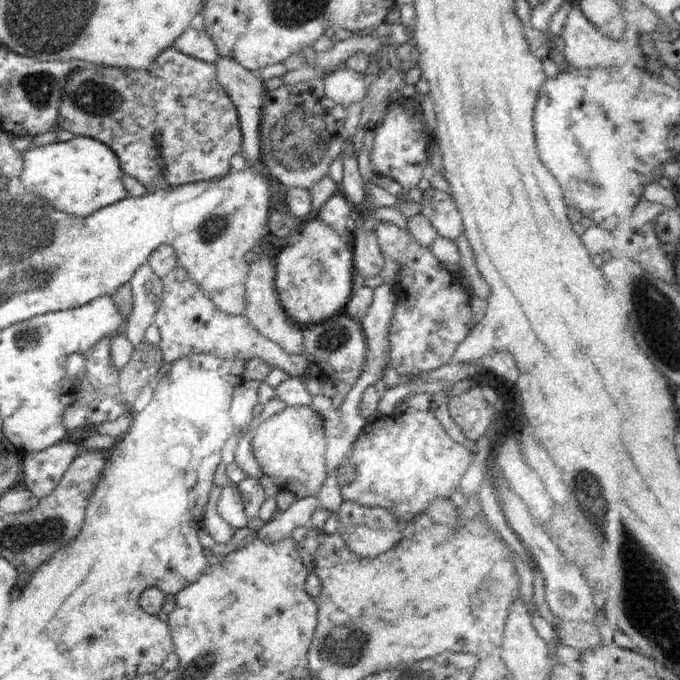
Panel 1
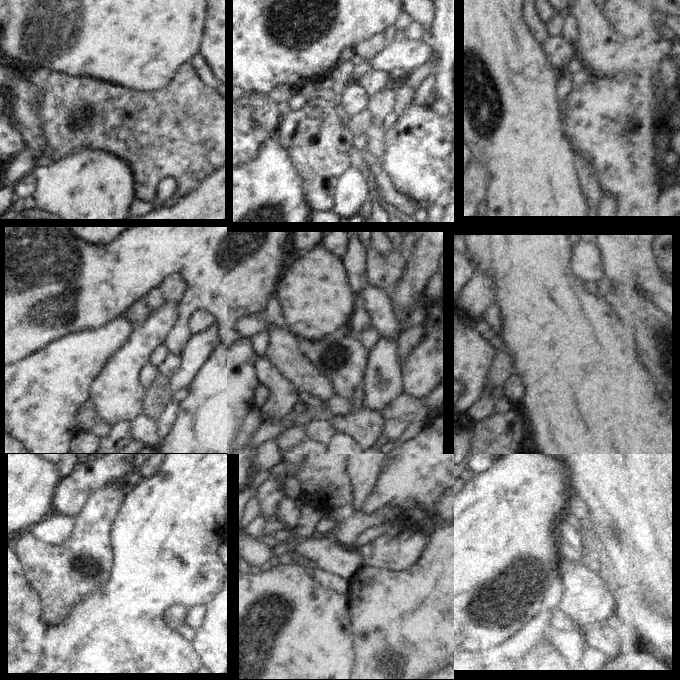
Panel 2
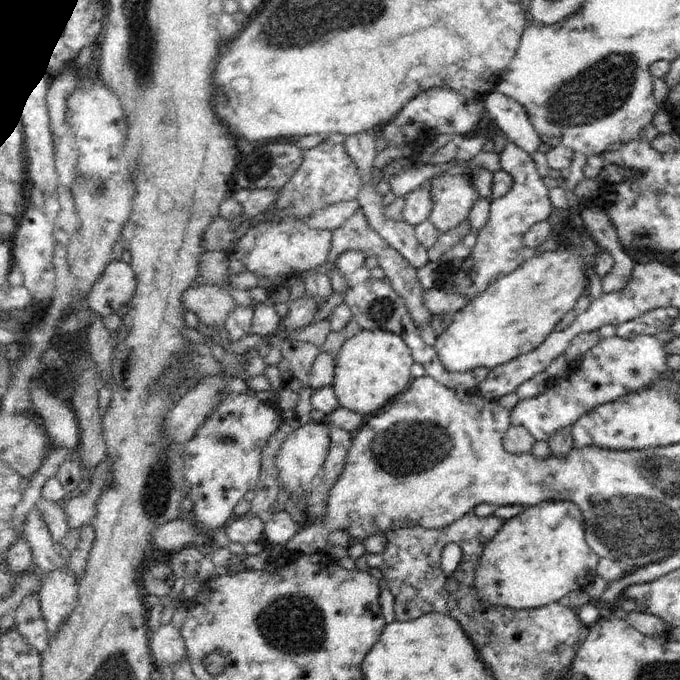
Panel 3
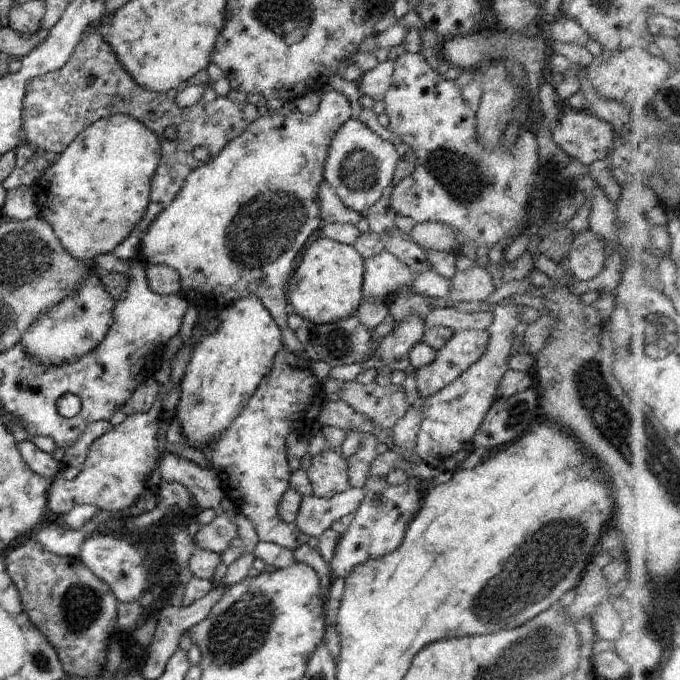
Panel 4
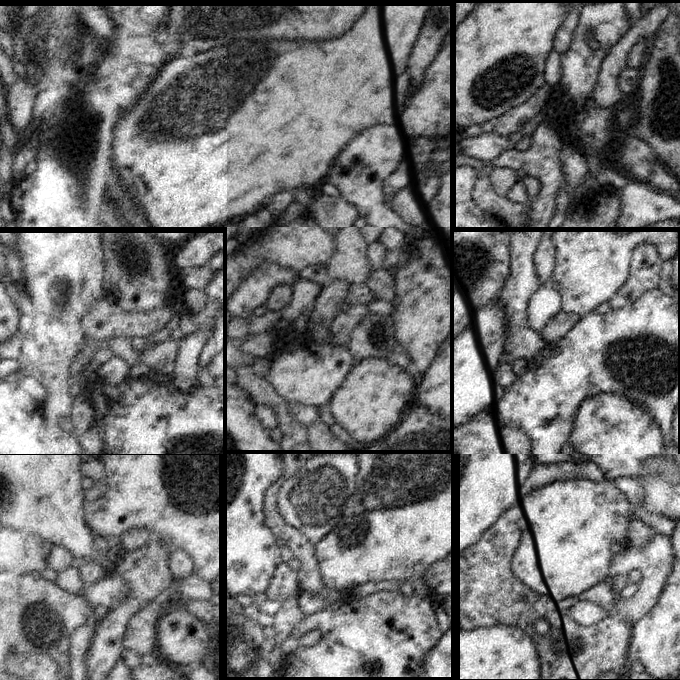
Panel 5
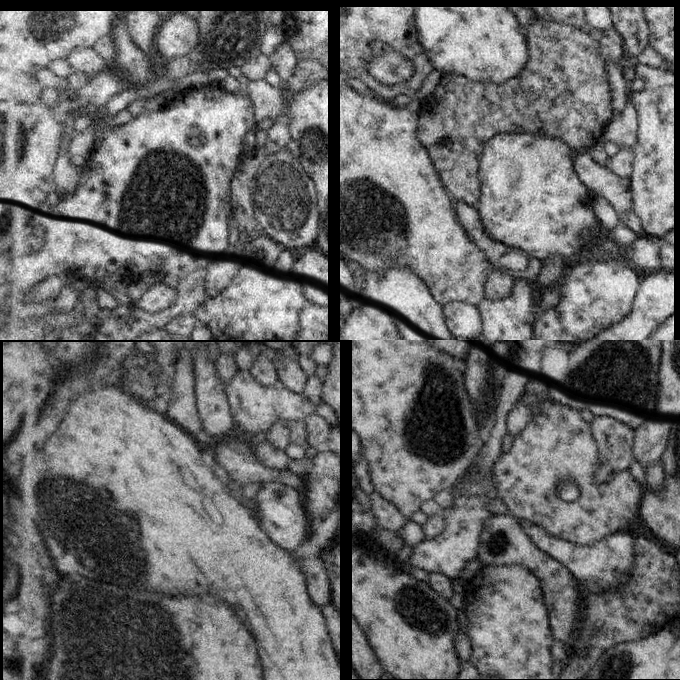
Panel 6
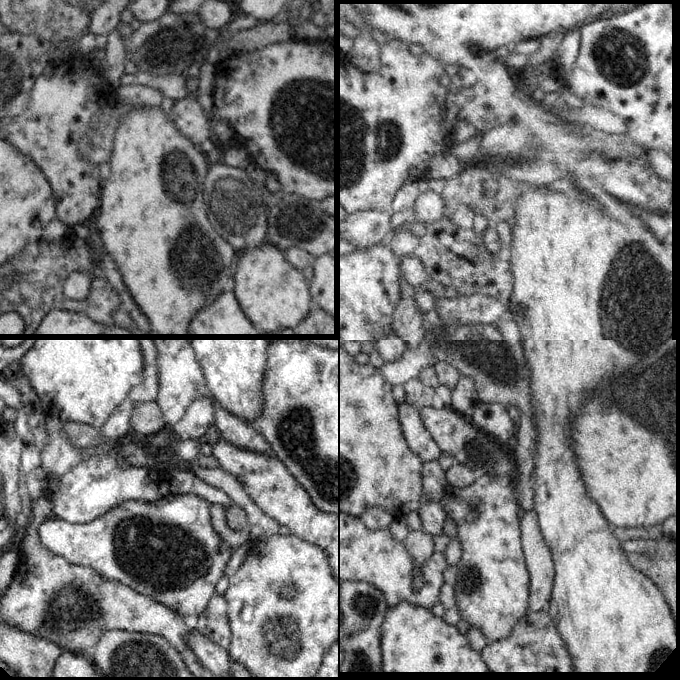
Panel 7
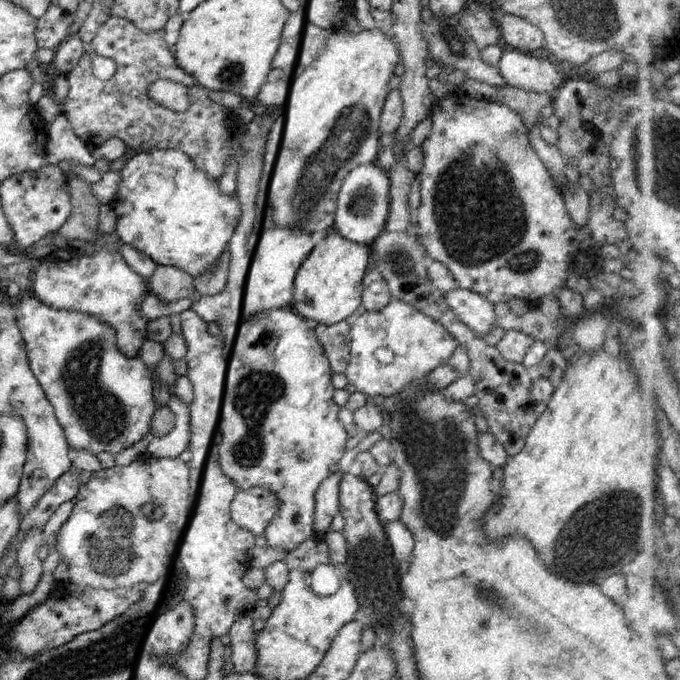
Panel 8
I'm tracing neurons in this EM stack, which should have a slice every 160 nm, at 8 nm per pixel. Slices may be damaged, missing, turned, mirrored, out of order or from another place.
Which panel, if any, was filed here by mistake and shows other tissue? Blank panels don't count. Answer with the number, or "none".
none

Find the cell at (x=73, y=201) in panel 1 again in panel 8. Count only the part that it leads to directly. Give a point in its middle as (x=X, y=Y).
(x=167, y=207)

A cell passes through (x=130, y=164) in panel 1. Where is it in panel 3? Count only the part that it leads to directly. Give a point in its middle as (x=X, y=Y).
(x=520, y=647)

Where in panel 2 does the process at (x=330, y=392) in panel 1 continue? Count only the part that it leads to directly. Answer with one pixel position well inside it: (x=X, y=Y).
(x=341, y=357)

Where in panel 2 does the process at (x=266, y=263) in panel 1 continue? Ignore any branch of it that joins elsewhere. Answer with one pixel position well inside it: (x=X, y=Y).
(x=284, y=352)

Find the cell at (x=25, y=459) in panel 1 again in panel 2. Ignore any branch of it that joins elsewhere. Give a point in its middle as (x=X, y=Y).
(x=73, y=492)

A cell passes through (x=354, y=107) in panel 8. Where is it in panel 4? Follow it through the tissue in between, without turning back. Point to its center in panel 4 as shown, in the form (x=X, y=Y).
(x=233, y=233)

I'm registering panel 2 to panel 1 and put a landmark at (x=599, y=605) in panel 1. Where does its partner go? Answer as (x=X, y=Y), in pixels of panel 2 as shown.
(x=616, y=609)

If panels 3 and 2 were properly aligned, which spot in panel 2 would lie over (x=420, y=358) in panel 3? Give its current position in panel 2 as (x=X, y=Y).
(x=275, y=322)

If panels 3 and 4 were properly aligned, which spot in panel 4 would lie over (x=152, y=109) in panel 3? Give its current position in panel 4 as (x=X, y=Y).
(x=635, y=428)

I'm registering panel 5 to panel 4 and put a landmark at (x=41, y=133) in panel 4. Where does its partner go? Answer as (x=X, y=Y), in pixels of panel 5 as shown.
(x=625, y=596)

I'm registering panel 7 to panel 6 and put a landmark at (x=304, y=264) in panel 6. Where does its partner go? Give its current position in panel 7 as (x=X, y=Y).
(x=262, y=263)

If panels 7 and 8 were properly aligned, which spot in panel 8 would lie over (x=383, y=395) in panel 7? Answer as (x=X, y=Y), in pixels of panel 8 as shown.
(x=334, y=439)

